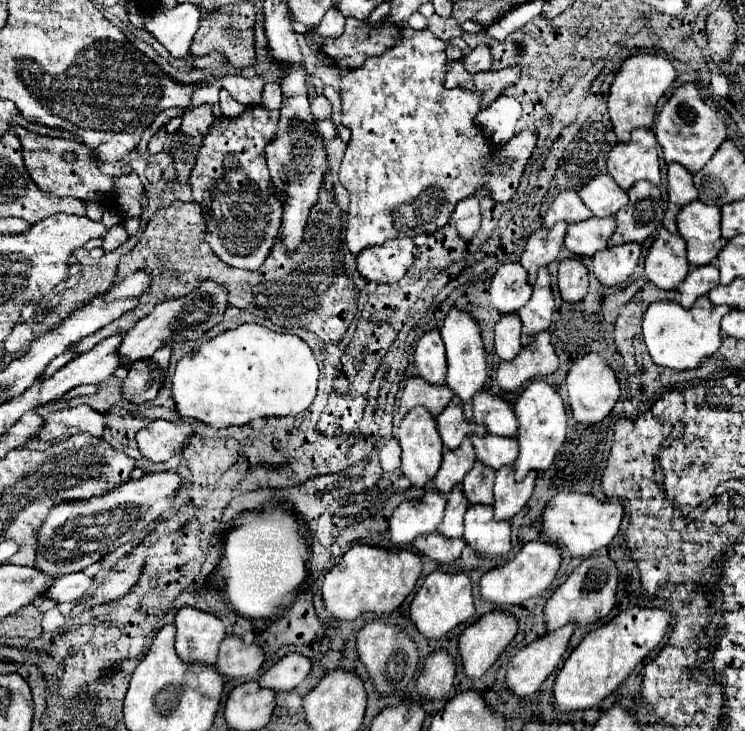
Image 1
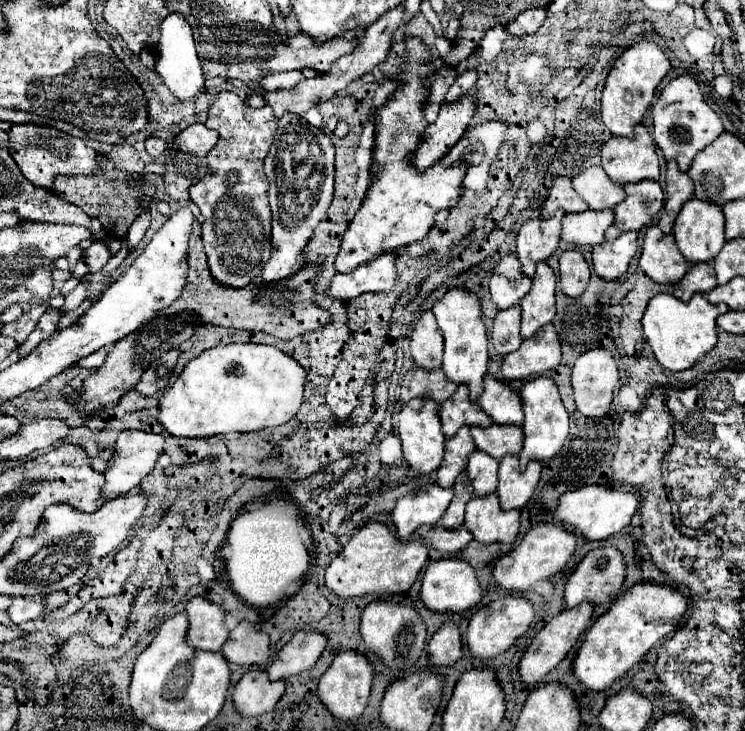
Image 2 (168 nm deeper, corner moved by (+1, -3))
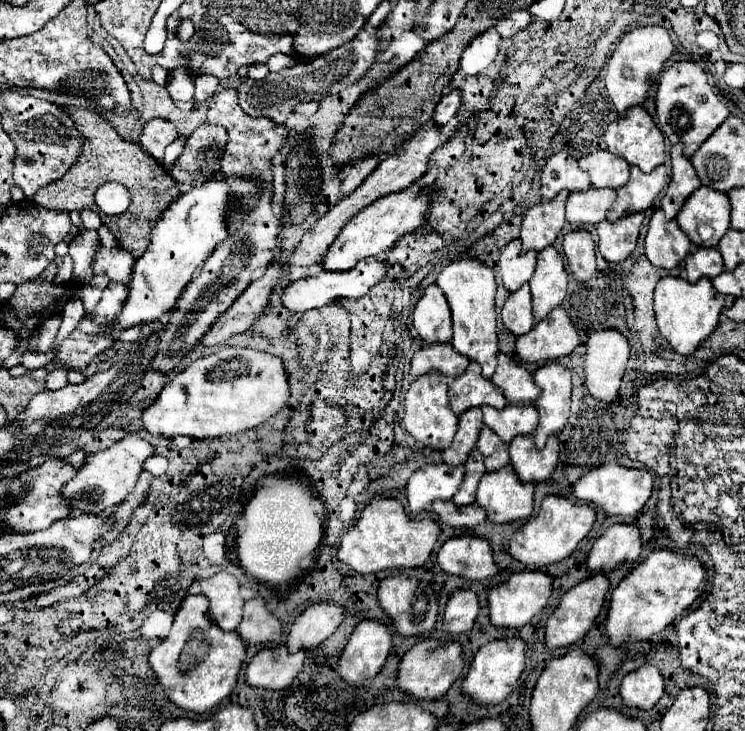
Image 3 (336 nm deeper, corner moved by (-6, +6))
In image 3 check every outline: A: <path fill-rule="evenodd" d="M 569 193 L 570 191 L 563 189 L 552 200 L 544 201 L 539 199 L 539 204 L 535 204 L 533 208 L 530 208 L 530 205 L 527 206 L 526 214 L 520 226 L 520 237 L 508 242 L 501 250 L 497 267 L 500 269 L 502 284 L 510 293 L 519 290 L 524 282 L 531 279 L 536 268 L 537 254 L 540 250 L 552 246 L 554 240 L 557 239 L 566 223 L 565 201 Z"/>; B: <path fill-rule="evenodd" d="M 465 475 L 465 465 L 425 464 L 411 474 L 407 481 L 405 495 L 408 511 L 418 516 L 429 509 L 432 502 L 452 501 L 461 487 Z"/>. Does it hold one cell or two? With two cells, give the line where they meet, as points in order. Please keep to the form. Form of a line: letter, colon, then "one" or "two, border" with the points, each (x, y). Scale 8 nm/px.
A: two, border (520, 237), (519, 241), (523, 251), (533, 249), (537, 253)
B: one

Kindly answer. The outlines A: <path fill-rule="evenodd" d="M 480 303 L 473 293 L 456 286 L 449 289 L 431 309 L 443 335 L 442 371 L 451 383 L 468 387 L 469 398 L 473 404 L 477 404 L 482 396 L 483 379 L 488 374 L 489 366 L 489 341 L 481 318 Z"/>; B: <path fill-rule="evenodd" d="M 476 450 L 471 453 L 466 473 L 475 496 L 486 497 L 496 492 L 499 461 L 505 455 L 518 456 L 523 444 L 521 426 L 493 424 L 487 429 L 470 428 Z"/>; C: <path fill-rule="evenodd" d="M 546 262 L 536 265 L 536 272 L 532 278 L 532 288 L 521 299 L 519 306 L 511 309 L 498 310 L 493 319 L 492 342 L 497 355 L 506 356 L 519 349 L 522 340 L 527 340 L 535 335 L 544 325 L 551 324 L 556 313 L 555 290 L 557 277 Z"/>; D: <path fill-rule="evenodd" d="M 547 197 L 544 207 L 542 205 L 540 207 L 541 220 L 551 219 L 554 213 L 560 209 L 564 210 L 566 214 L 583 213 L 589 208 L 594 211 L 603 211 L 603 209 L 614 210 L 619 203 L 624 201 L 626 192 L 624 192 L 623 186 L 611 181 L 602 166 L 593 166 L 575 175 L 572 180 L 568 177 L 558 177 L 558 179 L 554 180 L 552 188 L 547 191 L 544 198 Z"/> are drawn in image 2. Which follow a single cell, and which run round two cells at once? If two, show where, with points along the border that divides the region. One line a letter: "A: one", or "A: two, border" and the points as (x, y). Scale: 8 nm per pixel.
A: one
B: two, border (476, 450), (482, 450), (498, 462)
C: two, border (519, 305), (520, 336), (523, 339)
D: two, border (571, 180), (573, 190), (587, 204), (588, 208)

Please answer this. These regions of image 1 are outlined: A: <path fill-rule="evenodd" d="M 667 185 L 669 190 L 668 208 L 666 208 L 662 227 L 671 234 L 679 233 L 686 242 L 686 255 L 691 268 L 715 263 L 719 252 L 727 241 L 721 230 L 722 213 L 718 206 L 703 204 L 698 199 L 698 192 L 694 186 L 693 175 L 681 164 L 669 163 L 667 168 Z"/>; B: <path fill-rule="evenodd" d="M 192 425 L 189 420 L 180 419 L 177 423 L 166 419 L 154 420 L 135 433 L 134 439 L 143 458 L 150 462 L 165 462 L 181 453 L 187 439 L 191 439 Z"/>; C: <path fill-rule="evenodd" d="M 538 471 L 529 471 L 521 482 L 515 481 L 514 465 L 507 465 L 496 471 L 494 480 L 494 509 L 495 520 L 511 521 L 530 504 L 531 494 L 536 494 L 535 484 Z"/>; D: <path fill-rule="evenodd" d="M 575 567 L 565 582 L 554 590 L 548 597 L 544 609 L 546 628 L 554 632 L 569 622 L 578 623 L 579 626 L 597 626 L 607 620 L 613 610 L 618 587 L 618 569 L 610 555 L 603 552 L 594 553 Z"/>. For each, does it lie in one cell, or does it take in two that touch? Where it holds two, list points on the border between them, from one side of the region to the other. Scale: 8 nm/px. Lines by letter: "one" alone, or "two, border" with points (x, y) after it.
A: two, border (697, 199), (693, 199), (677, 213), (675, 223), (678, 232)
B: one
C: one
D: one

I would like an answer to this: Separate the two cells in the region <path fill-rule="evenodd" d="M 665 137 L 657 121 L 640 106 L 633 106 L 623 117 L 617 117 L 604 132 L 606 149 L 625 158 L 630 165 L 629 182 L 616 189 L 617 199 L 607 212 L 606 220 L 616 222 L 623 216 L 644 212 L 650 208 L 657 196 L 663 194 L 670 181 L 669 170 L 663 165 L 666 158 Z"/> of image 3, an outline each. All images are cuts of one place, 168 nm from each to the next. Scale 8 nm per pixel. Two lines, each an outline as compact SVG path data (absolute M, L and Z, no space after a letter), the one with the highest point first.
M633 106L626 111L623 117L617 117L604 132L606 149L616 156L625 158L629 165L649 173L659 165L663 165L666 158L665 137L658 127L657 121L640 106Z
M630 165L629 182L616 189L617 199L607 212L606 220L616 222L623 216L644 212L657 196L663 194L670 181L669 170L659 165L649 173Z

